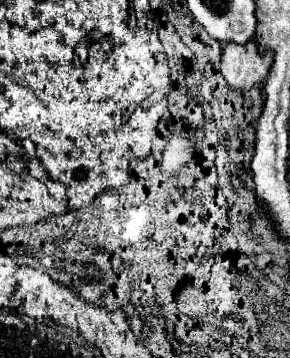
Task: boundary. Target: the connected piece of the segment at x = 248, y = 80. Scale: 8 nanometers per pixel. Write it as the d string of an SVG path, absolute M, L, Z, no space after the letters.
M255 41L247 45L227 43L221 55L221 73L231 89L249 89L267 79L271 61L273 53L265 51L261 55Z

